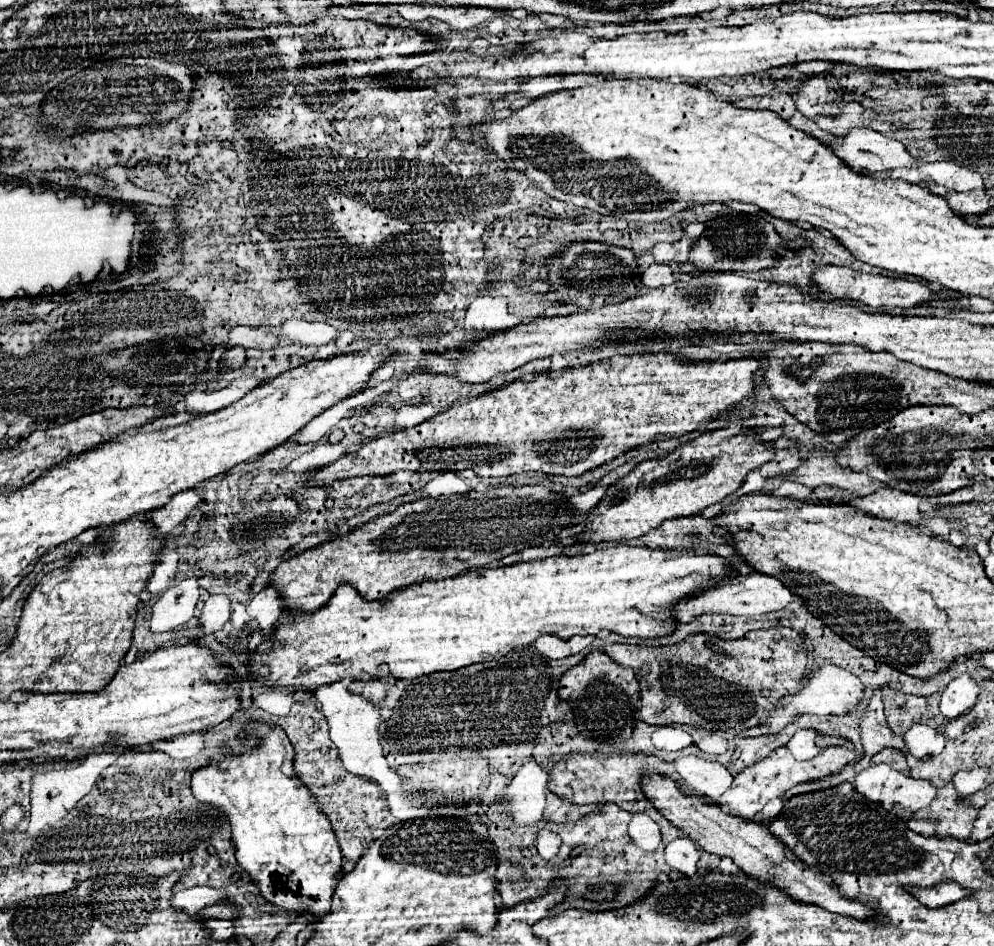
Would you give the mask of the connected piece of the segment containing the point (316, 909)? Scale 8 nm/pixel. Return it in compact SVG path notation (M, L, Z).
M250 721L240 733L246 737L256 735L256 739L262 743L256 743L256 747L250 751L230 753L222 761L212 761L210 765L196 769L190 783L192 793L198 801L220 809L228 817L232 827L232 843L236 847L236 861L250 875L250 881L258 885L260 895L284 911L312 915L318 921L330 909L330 897L342 879L342 853L336 835L326 815L320 813L314 797L294 775L294 747L286 733L278 725L262 721Z

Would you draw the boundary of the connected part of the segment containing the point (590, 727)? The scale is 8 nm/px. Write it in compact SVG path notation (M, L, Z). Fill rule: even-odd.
M590 651L586 659L568 669L560 679L558 697L574 711L578 731L596 743L624 743L632 735L634 715L640 707L640 687L630 667L620 667L602 651Z

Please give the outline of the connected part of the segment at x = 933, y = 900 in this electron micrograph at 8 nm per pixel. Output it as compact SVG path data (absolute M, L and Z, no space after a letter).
M942 883L942 885L936 885L932 889L914 889L914 895L924 903L924 905L930 905L932 909L936 907L942 907L942 905L948 905L952 901L958 901L966 895L968 891L964 891L962 887L958 887L956 883Z

